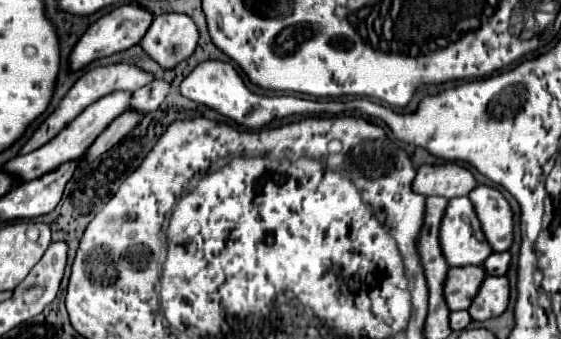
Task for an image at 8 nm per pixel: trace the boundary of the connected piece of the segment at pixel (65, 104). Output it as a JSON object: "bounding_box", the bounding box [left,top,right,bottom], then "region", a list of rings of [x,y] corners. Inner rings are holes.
{"bounding_box":[19,63,153,153],"region":[[[119,63],[119,65],[107,65],[107,67],[95,67],[95,69],[89,69],[85,75],[79,77],[79,81],[67,91],[67,95],[61,99],[59,107],[33,131],[33,135],[27,139],[27,143],[21,147],[19,153],[31,153],[35,149],[39,149],[41,145],[45,145],[47,141],[51,141],[69,121],[73,121],[81,111],[85,111],[91,103],[99,101],[101,97],[105,95],[111,95],[115,91],[135,91],[143,85],[147,85],[153,77],[133,65],[125,65],[125,63]]]}

